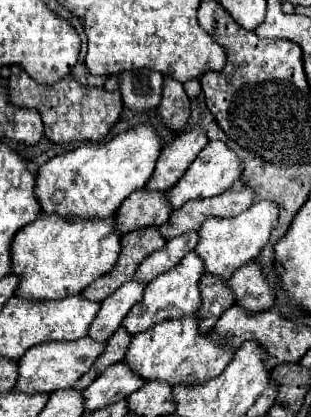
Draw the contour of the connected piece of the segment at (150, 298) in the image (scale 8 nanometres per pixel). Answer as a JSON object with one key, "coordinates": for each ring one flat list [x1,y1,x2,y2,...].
{"coordinates":[[192,250,188,252,180,264,176,264,172,270,164,272,162,276,156,276,144,290,144,298,142,302,138,302,130,312,128,316,124,318,124,326,128,332,132,334,138,334,138,332,144,332,148,328,152,328,154,324,162,322,162,320,168,320,168,318,182,318,182,316,188,316,188,314,196,314,198,308,200,308,200,278,204,274,204,260]]}

